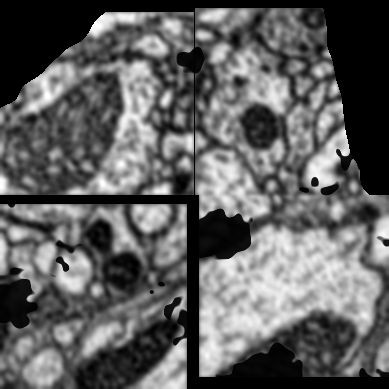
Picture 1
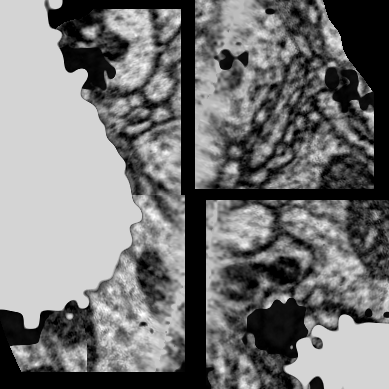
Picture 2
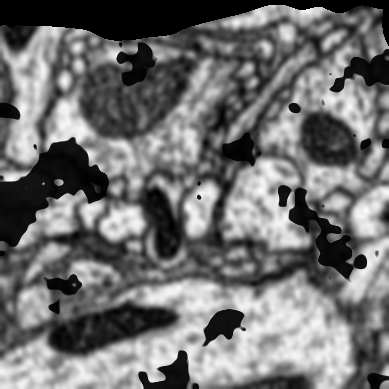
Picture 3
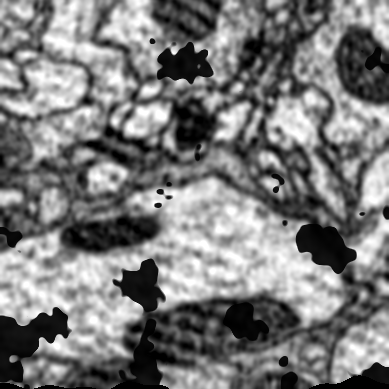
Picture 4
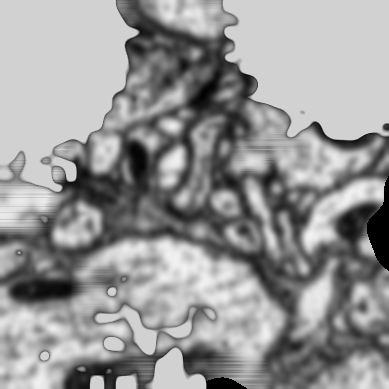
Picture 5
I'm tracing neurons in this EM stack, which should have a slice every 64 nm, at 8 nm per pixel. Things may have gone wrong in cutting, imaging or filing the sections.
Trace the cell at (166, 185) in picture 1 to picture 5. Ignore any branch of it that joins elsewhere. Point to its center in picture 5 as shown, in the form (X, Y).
(173, 162)

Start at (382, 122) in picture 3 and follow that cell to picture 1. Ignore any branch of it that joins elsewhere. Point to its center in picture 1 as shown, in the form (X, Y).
(304, 83)

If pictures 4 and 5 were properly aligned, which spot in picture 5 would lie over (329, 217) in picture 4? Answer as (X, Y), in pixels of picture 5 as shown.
(284, 251)

